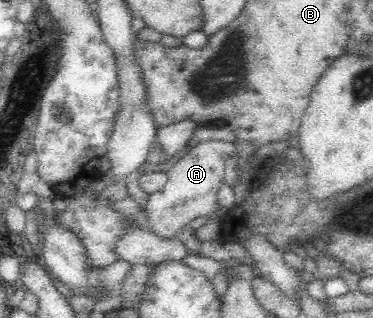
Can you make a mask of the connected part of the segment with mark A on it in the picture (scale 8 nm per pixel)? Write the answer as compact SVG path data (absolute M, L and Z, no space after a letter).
M221 139L199 141L187 153L183 153L181 159L165 171L168 174L168 182L163 189L148 194L145 205L148 229L159 236L173 238L179 229L197 217L215 217L216 220L223 221L228 212L217 202L217 195L225 181L223 175L226 162L229 157L235 155L234 142Z

